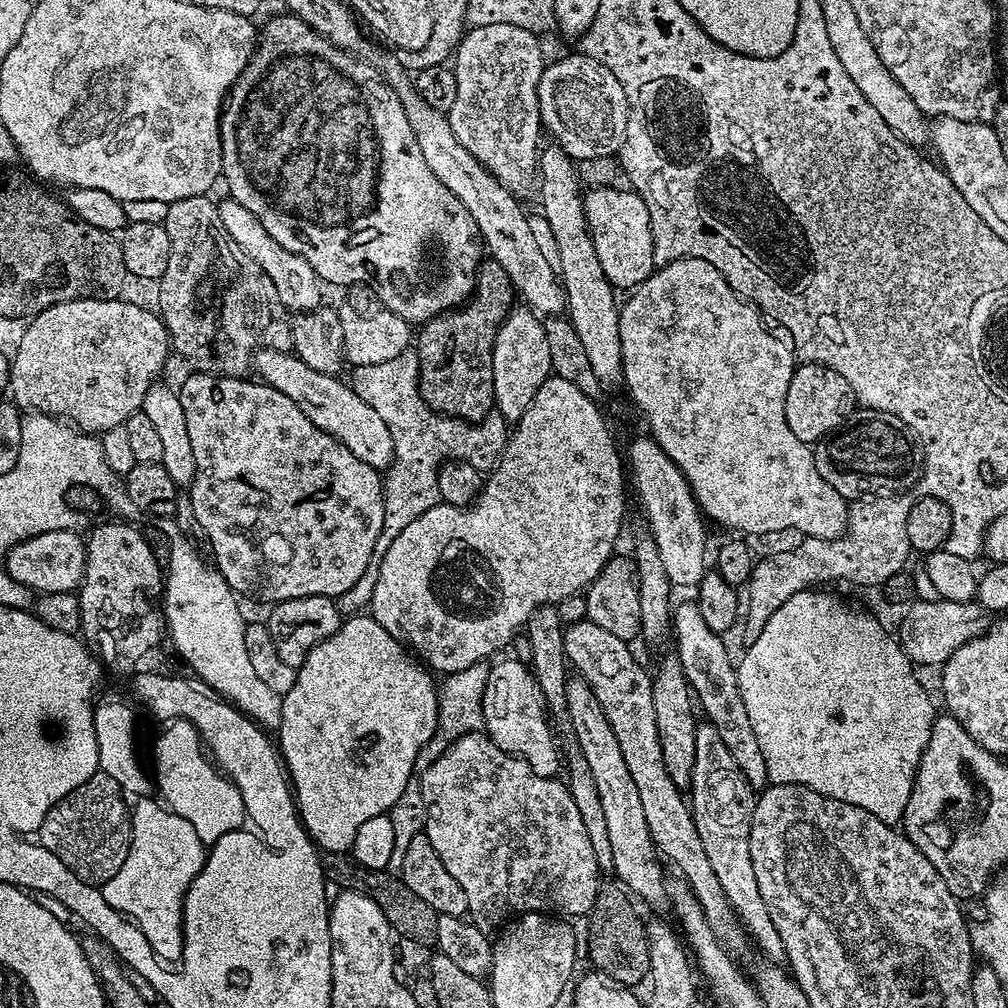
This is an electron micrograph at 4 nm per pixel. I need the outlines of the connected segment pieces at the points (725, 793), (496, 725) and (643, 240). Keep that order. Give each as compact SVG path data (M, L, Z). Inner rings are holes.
M707 722L696 725L694 766L690 769L690 776L690 807L694 826L698 826L698 838L702 838L706 858L710 858L710 866L736 912L737 921L747 935L749 932L756 939L757 946L768 955L765 957L769 961L783 961L785 954L782 938L778 938L774 918L770 918L770 910L766 910L766 902L762 902L758 878L754 878L754 866L750 863L750 826L758 792L750 786L750 782L746 782L742 770L738 770L738 762L730 758L730 750L726 750L718 730L714 730L714 726Z
M497 659L497 664L493 663L488 669L488 681L482 698L484 728L503 752L526 761L536 776L555 777L559 773L556 771L561 771L562 756L558 744L552 741L552 732L548 729L550 720L540 699L536 680L523 659L511 659Z
M592 188L583 193L584 214L602 270L615 289L635 289L656 268L649 210L634 190Z

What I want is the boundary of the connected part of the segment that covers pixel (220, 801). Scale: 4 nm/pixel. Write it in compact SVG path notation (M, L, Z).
M188 720L169 721L163 728L154 744L154 780L165 805L190 822L206 846L215 844L223 834L239 831L247 819L241 792L209 758L200 733Z

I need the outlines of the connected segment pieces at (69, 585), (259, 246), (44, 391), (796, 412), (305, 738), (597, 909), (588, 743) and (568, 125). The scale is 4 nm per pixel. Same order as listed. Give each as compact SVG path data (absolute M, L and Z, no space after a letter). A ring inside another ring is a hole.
M63 528L62 530L50 530L49 532L43 532L37 536L31 536L25 540L21 540L19 544L16 544L10 549L7 556L3 557L2 566L8 571L8 577L12 579L13 585L19 586L21 584L24 588L33 588L33 593L39 594L41 592L76 592L79 589L81 580L84 579L84 567L86 566L86 550L84 549L86 540L83 535L79 536L79 531Z
M221 199L218 207L222 226L226 226L230 238L234 238L234 242L242 246L244 253L254 258L254 262L264 271L266 278L274 282L274 290L278 290L278 298L289 313L312 312L315 308L321 307L322 281L310 266L310 262L306 262L306 258L302 258L298 252L286 250L286 246L278 246L278 242L274 242L274 238L266 234L266 226L262 226L262 222L258 222L258 218L254 218L254 214L250 214L250 210L246 210L246 206L242 206L237 200Z
M124 299L58 302L54 306L50 306L50 310L42 310L37 316L31 317L23 325L19 335L21 341L17 352L10 358L8 388L10 389L10 393L12 392L12 396L10 396L11 403L15 404L21 410L31 410L36 414L63 418L65 421L71 422L79 431L85 434L102 434L114 426L123 425L126 422L126 418L130 418L130 414L141 411L144 406L144 399L146 398L146 390L150 390L150 386L157 383L159 376L156 375L163 370L164 363L168 360L168 352L170 356L170 341L164 321L160 319L159 315L153 309L151 312L150 309L143 308L140 304L131 304L130 301Z
M801 363L790 378L790 390L786 390L786 426L790 426L794 438L804 444L815 445L817 440L830 434L854 410L854 397L850 382L832 368L821 364Z
M370 614L349 616L352 617L349 620L347 617L341 623L339 630L330 634L330 638L318 642L318 646L314 646L314 650L310 650L310 654L306 654L306 658L296 669L294 686L290 686L288 693L282 697L282 722L278 729L278 735L280 735L278 752L282 757L283 767L290 777L290 787L294 793L300 822L308 831L308 835L312 837L312 843L316 845L317 849L324 852L347 853L355 842L355 835L358 834L358 828L362 822L367 822L370 818L375 818L392 809L394 802L398 802L402 790L406 790L406 786L414 778L414 773L417 771L418 750L422 750L422 746L426 746L426 742L430 742L430 738L436 733L436 723L438 722L436 698L438 684L433 673L419 659L413 658L405 645L390 634L386 634L386 630L382 630L382 626L378 626L378 622Z
M601 883L598 894L594 898L594 906L586 917L588 956L592 959L591 967L595 971L606 973L611 980L623 982L628 986L640 984L643 980L645 983L650 966L645 917L640 917L633 897L619 883L611 883Z
M569 679L566 702L568 720L576 731L574 736L590 766L590 774L594 774L598 799L602 801L602 810L606 813L606 835L610 837L610 854L614 854L612 872L615 879L637 901L645 900L652 908L665 907L669 903L666 875L660 869L661 861L650 838L650 826L646 826L646 810L642 810L642 798L638 798L638 786L634 786L634 778L630 778L630 769L626 767L626 758L622 758L622 746L618 746L618 738L614 738L614 731L603 714L602 706L584 679Z
M583 54L564 56L545 67L538 82L538 110L543 131L552 135L573 161L615 157L623 144L628 121L626 90L602 62Z

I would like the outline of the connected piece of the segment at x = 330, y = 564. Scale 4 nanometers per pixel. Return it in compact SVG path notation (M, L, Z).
M193 371L188 375L192 376L185 378L184 385L178 388L178 395L182 402L182 414L186 416L186 431L190 434L190 447L194 450L194 478L190 485L190 497L193 502L195 517L198 518L199 525L202 526L204 531L203 539L212 547L213 557L211 556L211 559L214 561L214 567L220 571L225 582L232 587L233 593L239 594L241 597L249 596L252 600L268 600L269 605L278 604L280 601L289 600L290 598L310 598L311 596L331 596L335 598L346 594L346 590L350 590L350 586L354 586L354 582L358 582L358 578L362 578L362 574L372 557L374 542L378 542L378 534L382 530L382 522L384 521L384 485L381 473L377 469L366 466L366 462L354 458L354 454L350 454L350 450L346 446L342 446L342 442L338 442L330 434L318 430L318 426L314 426L314 422L310 422L310 418L306 418L306 414L302 414L302 410L298 410L298 406L294 406L294 402L290 402L290 398L286 398L286 394L274 390L269 384L257 382L252 378L213 376L211 372Z

